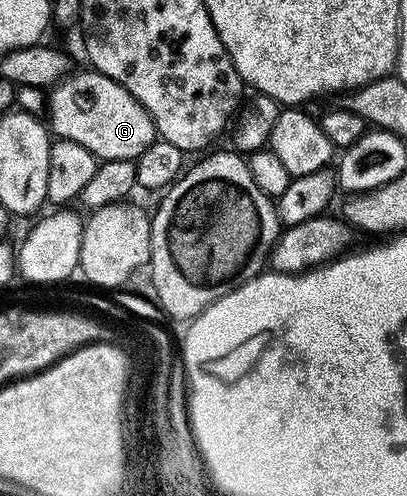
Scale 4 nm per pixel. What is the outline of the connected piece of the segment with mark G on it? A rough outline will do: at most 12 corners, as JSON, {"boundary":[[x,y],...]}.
{"boundary":[[74,71],[47,92],[54,137],[98,161],[158,139],[119,82]]}

